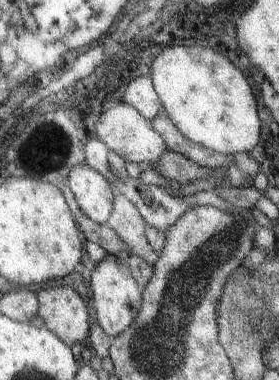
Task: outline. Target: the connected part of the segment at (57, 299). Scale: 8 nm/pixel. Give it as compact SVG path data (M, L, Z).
M54 284L52 288L42 289L35 293L37 297L36 315L42 319L44 328L59 337L68 347L73 343L87 344L91 318L86 310L85 300L71 287Z

